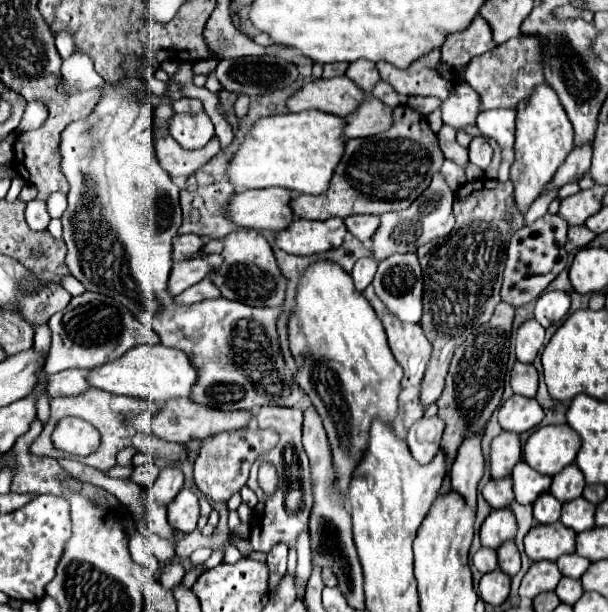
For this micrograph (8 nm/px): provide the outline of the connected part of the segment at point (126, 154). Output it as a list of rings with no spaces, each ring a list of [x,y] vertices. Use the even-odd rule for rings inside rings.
[[[105,82],[105,96],[95,110],[79,122],[69,124],[61,136],[61,168],[71,186],[67,200],[69,206],[61,218],[63,240],[69,248],[67,266],[71,274],[91,292],[101,292],[121,302],[133,314],[145,312],[153,316],[153,326],[161,336],[161,342],[169,348],[183,350],[199,372],[199,380],[193,386],[193,400],[215,406],[219,410],[259,410],[265,404],[293,406],[289,404],[289,392],[295,384],[293,372],[285,366],[283,354],[279,358],[279,334],[277,318],[279,308],[251,307],[225,298],[203,300],[189,306],[178,306],[167,291],[171,272],[173,236],[181,226],[179,188],[169,174],[159,166],[153,144],[153,110],[149,102],[141,102],[141,94],[131,88],[117,86],[119,82]]]

